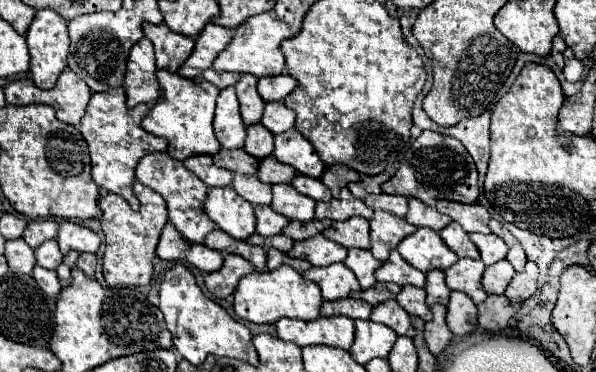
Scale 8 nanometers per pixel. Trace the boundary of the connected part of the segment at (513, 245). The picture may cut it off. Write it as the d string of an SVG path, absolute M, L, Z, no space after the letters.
M508 235L506 243L508 243L508 247L510 247L510 251L508 251L508 257L506 257L506 259L514 265L514 269L516 269L516 271L524 269L524 265L526 265L526 255L524 255L522 245L520 245L512 235Z

